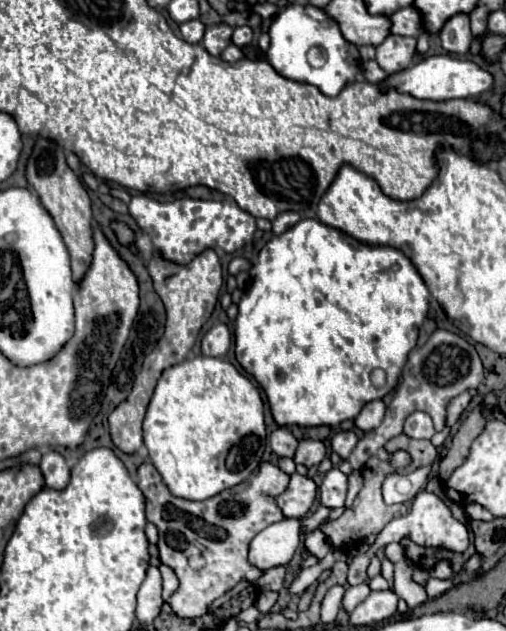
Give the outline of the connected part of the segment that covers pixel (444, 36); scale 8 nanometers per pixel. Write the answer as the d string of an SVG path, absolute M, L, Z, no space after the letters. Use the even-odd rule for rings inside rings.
M454 16L454 20L446 22L446 28L440 32L440 42L444 50L454 54L466 54L472 44L470 32L470 18L468 16Z

